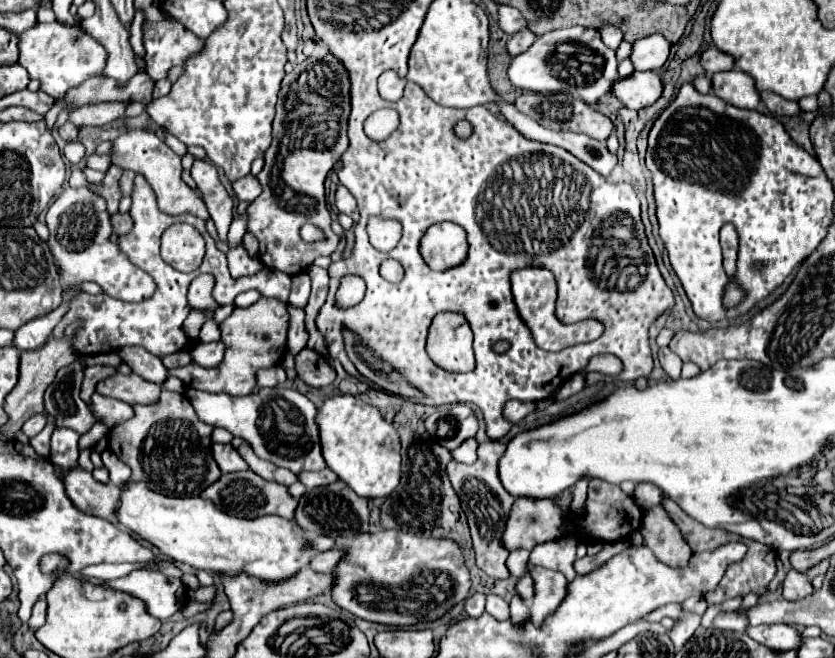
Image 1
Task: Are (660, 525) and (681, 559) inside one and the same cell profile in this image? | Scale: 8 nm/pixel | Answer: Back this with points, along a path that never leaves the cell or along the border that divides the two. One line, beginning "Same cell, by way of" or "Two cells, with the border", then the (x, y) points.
Same cell, by way of (672, 540)

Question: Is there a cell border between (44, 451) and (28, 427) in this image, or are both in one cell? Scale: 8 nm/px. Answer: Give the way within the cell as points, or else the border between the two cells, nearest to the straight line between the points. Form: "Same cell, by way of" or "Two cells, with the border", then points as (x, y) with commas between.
Two cells, with the border (29, 438), (35, 437), (44, 429), (47, 425), (46, 416)

